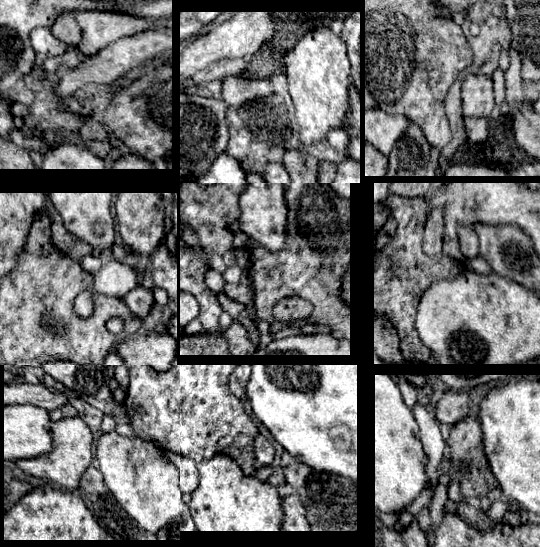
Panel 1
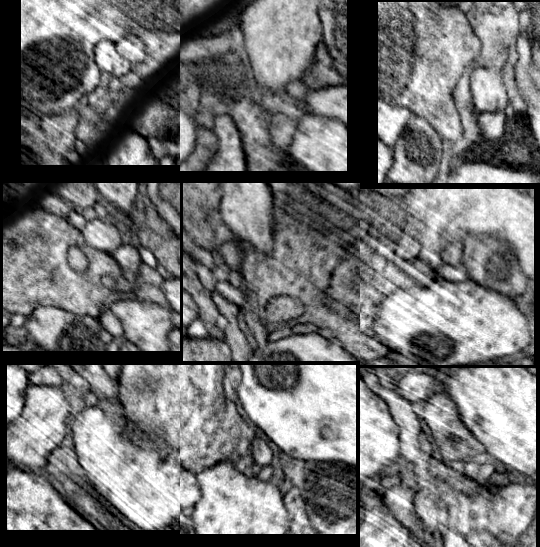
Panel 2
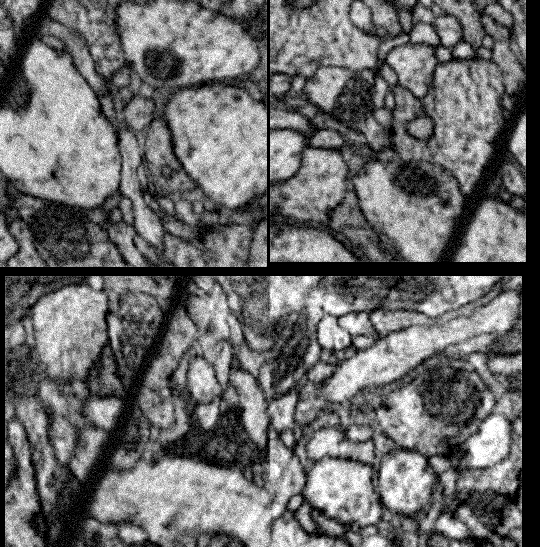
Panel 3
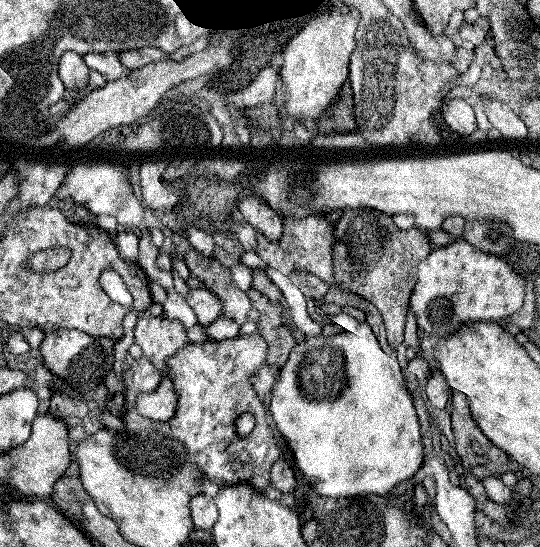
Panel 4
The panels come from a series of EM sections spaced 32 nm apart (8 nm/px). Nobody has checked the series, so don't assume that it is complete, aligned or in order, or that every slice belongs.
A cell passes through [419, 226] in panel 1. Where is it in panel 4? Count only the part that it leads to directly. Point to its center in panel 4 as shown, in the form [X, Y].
[374, 260]

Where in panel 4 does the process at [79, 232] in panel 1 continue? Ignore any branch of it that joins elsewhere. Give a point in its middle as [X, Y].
[103, 188]

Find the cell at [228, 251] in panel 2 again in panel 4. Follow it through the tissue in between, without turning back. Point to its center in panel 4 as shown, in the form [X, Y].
[247, 237]

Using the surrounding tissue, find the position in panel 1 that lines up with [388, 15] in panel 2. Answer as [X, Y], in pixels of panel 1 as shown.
[387, 27]

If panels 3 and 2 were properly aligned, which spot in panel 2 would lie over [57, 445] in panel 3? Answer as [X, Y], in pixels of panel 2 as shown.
[272, 134]

